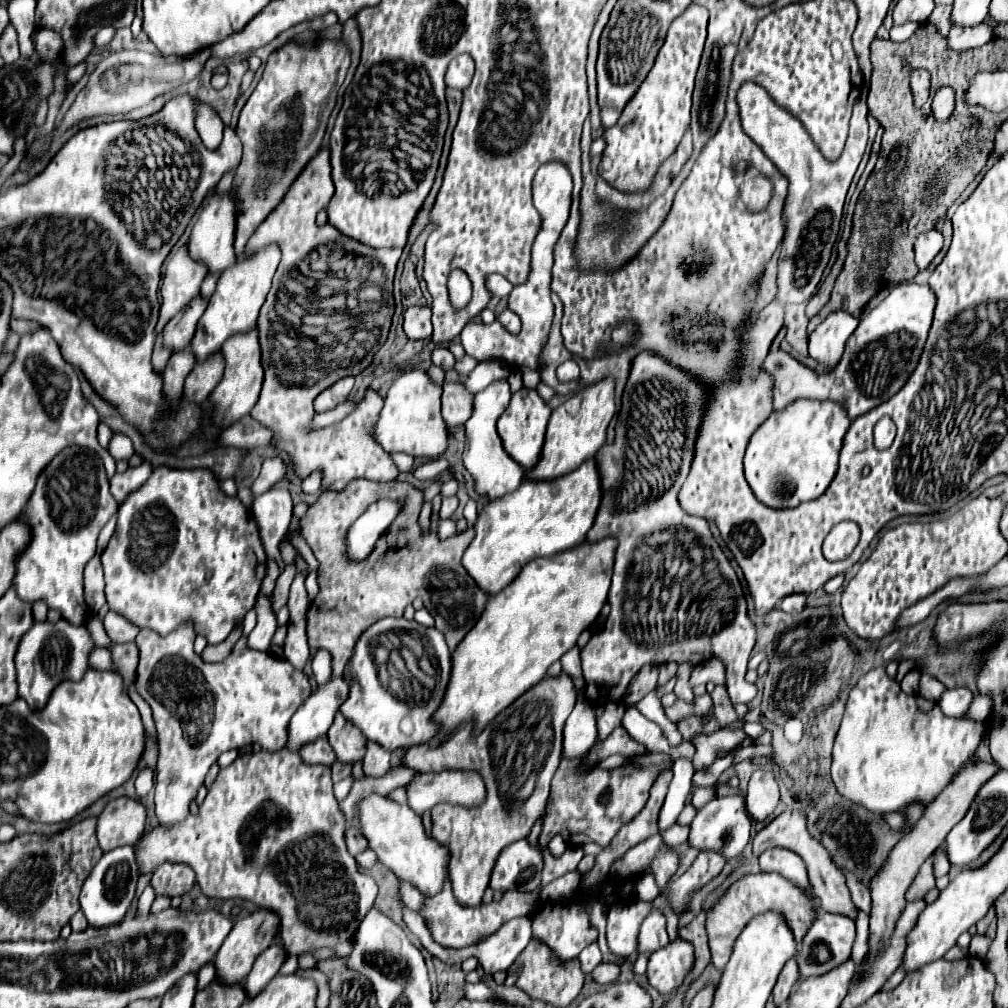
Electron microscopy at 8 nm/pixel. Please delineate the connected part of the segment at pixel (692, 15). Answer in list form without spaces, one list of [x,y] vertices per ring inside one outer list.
[[[692,3],[682,17],[678,17],[666,35],[664,45],[650,69],[648,77],[642,81],[634,99],[626,103],[618,123],[604,129],[606,149],[598,165],[600,177],[622,193],[642,193],[654,183],[654,175],[660,165],[676,151],[686,129],[690,127],[690,105],[694,77],[700,64],[707,37],[709,12],[706,7]]]

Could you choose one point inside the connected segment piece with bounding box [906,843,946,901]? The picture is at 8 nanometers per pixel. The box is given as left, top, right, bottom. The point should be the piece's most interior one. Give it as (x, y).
(924, 882)

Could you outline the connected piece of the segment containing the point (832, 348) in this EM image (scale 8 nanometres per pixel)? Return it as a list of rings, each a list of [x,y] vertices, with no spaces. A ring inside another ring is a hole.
[[[836,311],[828,315],[808,337],[810,357],[824,365],[826,371],[832,371],[844,355],[848,337],[858,327],[858,319],[846,311]]]

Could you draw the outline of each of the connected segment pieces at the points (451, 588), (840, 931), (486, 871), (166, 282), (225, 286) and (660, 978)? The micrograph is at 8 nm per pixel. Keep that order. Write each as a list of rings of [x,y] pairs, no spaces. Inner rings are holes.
[[[352,479],[342,491],[322,491],[318,501],[310,505],[306,517],[302,517],[302,535],[320,563],[320,593],[314,599],[314,607],[310,607],[310,613],[306,615],[306,635],[310,649],[330,651],[332,677],[342,675],[354,643],[364,629],[386,615],[402,617],[406,605],[412,603],[414,597],[422,597],[424,607],[436,621],[436,629],[446,637],[450,651],[454,651],[454,647],[482,615],[488,597],[476,587],[474,579],[460,563],[474,531],[466,529],[460,533],[460,539],[440,539],[440,515],[434,513],[430,517],[430,529],[424,533],[418,523],[422,503],[424,491],[410,483]],[[380,499],[400,499],[404,505],[390,527],[378,537],[372,553],[362,561],[354,561],[348,555],[346,545],[348,529],[370,503]]]
[[[822,913],[812,927],[808,929],[808,933],[804,935],[804,943],[802,943],[802,951],[798,955],[798,967],[800,967],[800,975],[806,977],[816,977],[816,975],[824,975],[830,969],[846,963],[846,959],[850,959],[850,951],[854,945],[854,935],[856,935],[856,925],[854,919],[846,919],[844,915],[830,915],[830,913]]]
[[[566,673],[544,677],[506,707],[482,735],[472,737],[472,725],[466,725],[438,747],[418,745],[410,747],[406,753],[406,767],[410,769],[474,769],[486,781],[488,797],[480,807],[454,807],[444,803],[432,809],[432,835],[434,839],[444,839],[450,847],[450,881],[454,897],[464,907],[482,903],[500,851],[514,841],[528,837],[530,827],[544,813],[550,781],[562,757],[562,727],[574,709],[574,703],[576,689]]]
[[[180,247],[170,263],[166,265],[166,273],[160,285],[162,305],[160,305],[160,317],[156,325],[156,335],[160,335],[168,323],[178,311],[182,311],[194,297],[200,293],[200,285],[206,277],[206,267],[192,261],[186,253],[186,247]]]
[[[272,245],[272,247],[258,251],[250,259],[238,261],[234,267],[230,267],[222,273],[222,277],[218,279],[218,285],[216,285],[216,291],[210,297],[208,307],[198,321],[196,333],[190,343],[192,353],[198,363],[202,363],[202,359],[208,359],[216,351],[220,351],[222,343],[230,335],[256,329],[256,317],[266,299],[266,293],[270,289],[270,281],[272,281],[272,275],[276,271],[278,263],[280,263],[280,249],[276,245]]]
[[[676,937],[650,955],[646,973],[654,989],[662,995],[672,995],[686,981],[686,975],[690,975],[690,967],[694,967],[694,945]]]

